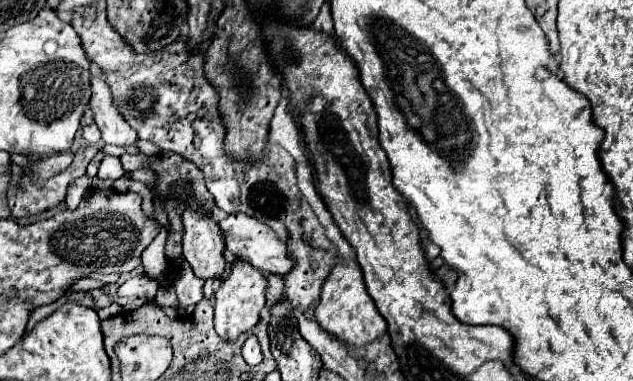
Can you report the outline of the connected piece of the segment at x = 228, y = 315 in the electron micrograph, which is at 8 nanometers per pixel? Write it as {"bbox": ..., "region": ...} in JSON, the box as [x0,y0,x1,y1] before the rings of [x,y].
{"bbox":[215,261,267,341],"region":[[[247,261],[233,263],[231,275],[221,281],[219,291],[215,293],[215,331],[219,337],[225,337],[227,341],[237,341],[241,333],[249,333],[259,323],[259,313],[265,307],[265,291],[267,291],[267,279],[265,275],[249,265]]]}

